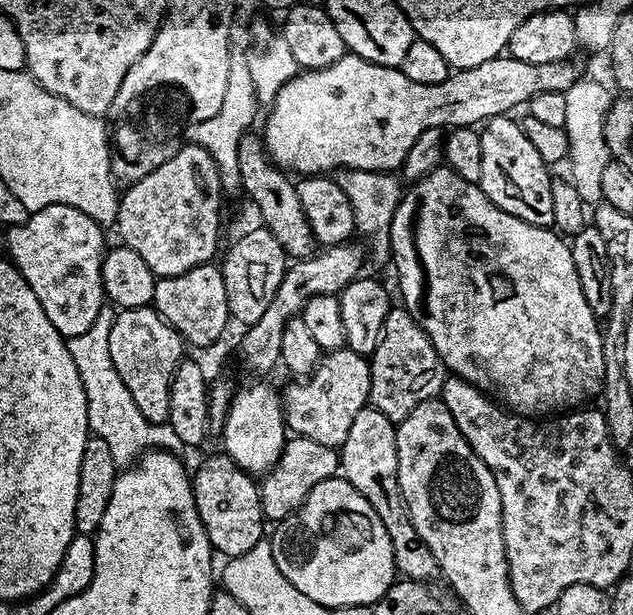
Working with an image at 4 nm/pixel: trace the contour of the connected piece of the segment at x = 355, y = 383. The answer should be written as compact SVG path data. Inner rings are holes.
M347 348L329 350L321 357L313 374L291 384L293 386L282 394L287 429L301 438L339 448L346 440L346 432L350 432L350 424L354 424L354 416L369 405L370 361L365 355Z

